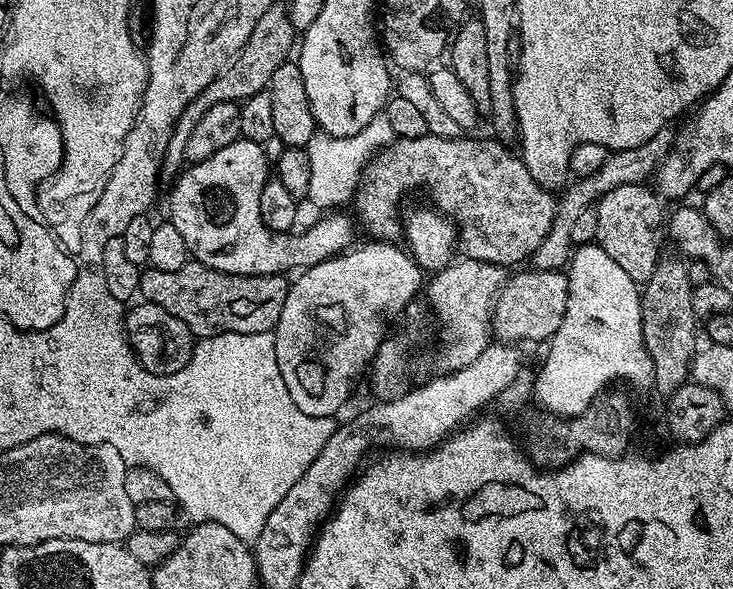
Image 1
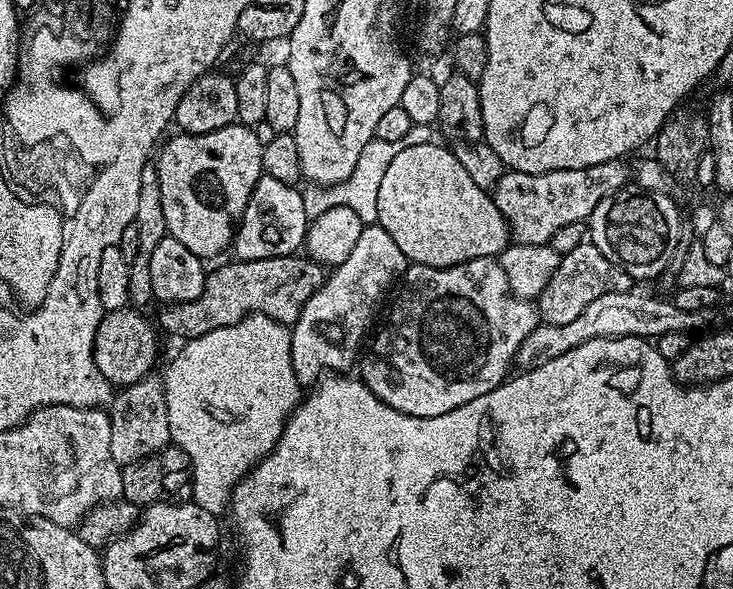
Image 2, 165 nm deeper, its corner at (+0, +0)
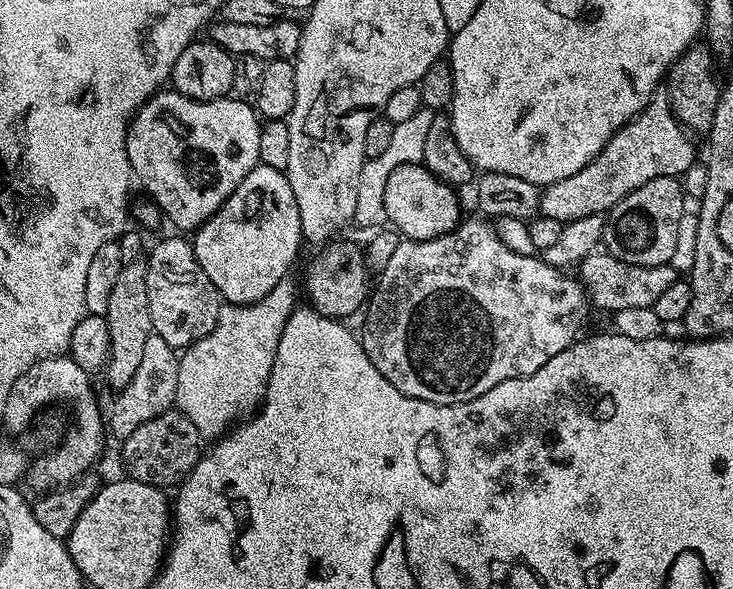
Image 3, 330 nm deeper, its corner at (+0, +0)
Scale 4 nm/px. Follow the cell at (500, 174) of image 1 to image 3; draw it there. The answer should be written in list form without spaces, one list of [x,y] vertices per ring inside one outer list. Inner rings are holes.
[[[653,95],[649,104],[640,111],[640,115],[635,116],[626,126],[622,126],[619,132],[615,132],[610,142],[606,142],[606,146],[589,164],[582,166],[578,174],[570,174],[570,178],[562,178],[562,182],[554,182],[543,189],[539,215],[565,222],[587,216],[598,216],[607,213],[608,209],[615,206],[619,200],[626,198],[626,194],[638,190],[638,186],[654,182],[654,178],[683,177],[685,170],[698,160],[698,148],[696,152],[691,139],[693,140],[693,137],[676,120],[676,115],[668,104],[667,95]]]

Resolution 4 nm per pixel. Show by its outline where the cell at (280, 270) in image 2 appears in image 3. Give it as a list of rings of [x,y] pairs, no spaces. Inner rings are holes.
[[[333,239],[323,245],[320,252],[308,264],[308,273],[302,280],[302,288],[308,291],[307,303],[313,308],[317,308],[322,316],[333,318],[348,318],[356,311],[359,313],[365,307],[370,296],[370,280],[368,284],[368,274],[370,267],[368,257],[363,247],[356,245],[352,240]]]

